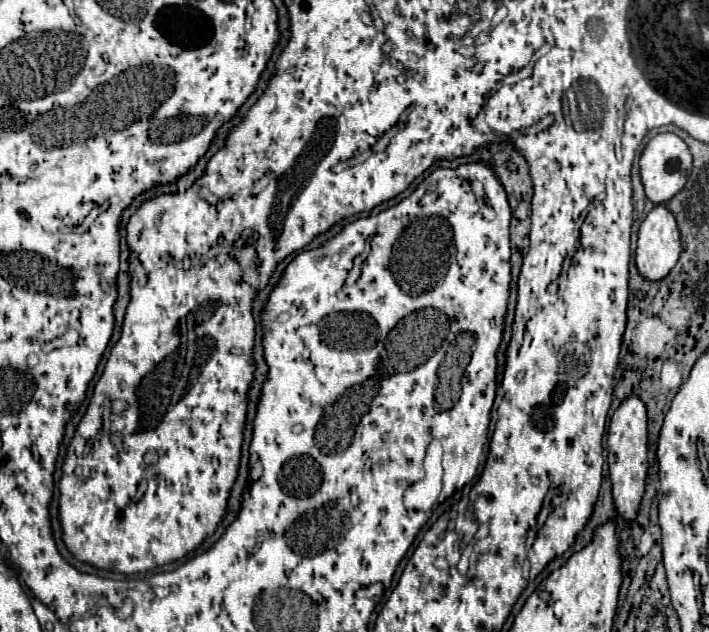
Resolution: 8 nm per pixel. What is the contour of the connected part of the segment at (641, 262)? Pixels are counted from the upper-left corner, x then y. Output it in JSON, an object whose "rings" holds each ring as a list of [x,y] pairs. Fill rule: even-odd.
{"rings":[[[657,204],[639,228],[635,262],[643,278],[661,280],[669,274],[681,254],[681,234],[673,212]]]}

